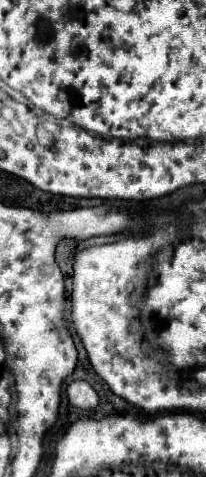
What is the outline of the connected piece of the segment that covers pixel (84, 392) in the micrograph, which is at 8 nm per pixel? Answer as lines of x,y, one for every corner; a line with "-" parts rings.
72,381
72,383
68,383
66,393
68,393
70,403
72,403
76,409
92,411
92,409
96,409
98,403
100,403
98,393
96,393
96,391
90,387
90,383
86,383
86,381

